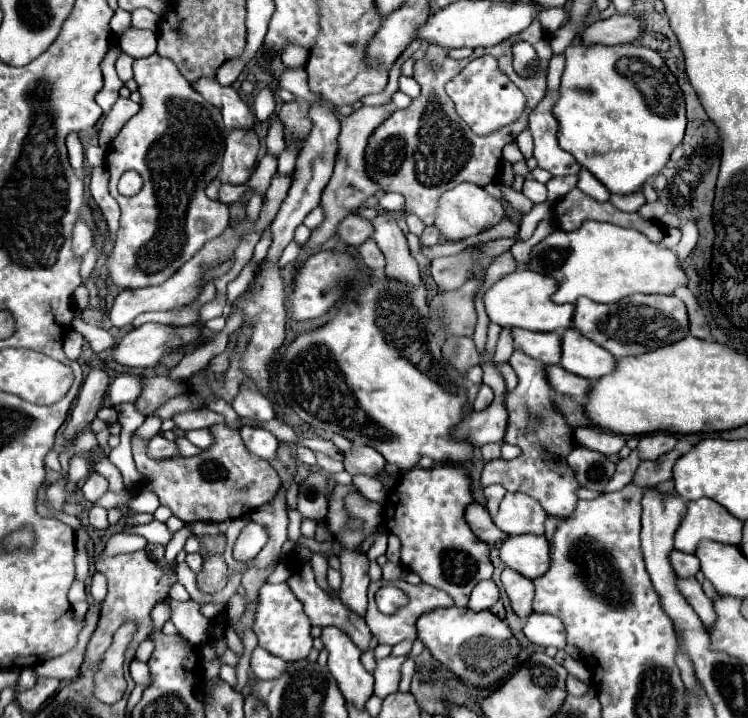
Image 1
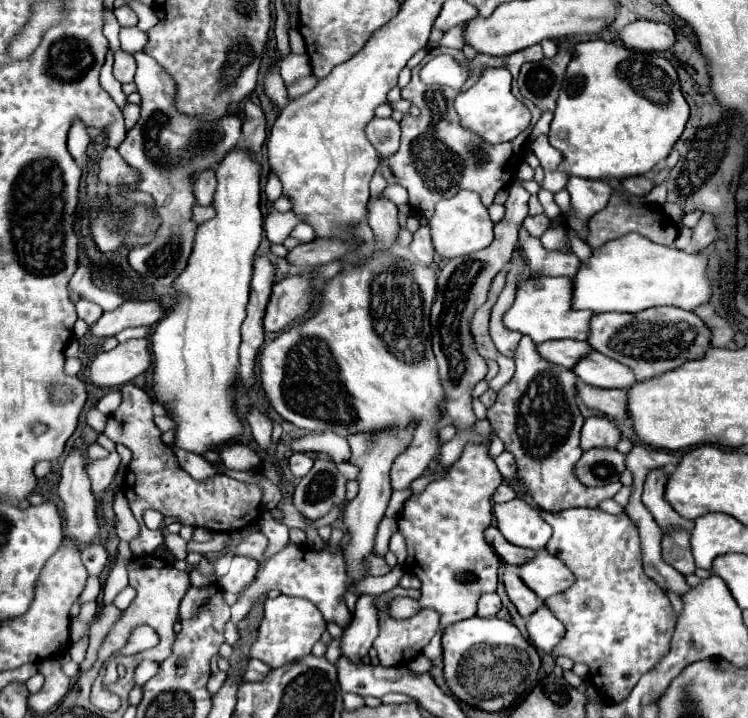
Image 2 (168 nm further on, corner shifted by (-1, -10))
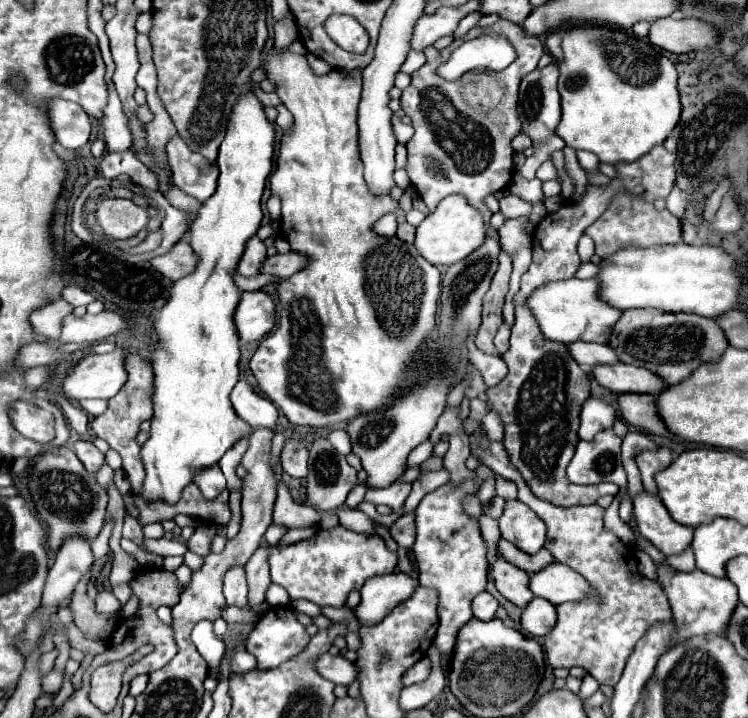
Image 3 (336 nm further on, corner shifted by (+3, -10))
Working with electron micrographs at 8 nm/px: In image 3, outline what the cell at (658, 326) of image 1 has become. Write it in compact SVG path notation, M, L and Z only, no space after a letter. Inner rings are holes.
M643 308L623 312L613 326L609 346L617 350L621 362L647 368L661 376L665 384L677 384L703 362L719 360L729 344L723 330L711 318L697 314L665 314L655 308Z

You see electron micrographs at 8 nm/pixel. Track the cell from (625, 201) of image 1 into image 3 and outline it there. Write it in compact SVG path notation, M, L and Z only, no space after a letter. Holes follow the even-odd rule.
M581 150L581 166L583 166L583 170L587 170L589 174L597 174L595 164L599 164L599 162L597 162L597 156L591 154L591 152Z

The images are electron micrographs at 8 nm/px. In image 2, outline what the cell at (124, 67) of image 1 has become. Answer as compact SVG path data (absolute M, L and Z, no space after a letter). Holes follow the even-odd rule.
M117 48L117 52L115 52L115 66L113 66L115 78L117 78L121 84L133 82L135 70L137 70L137 64L135 64L133 54L125 52L123 48Z

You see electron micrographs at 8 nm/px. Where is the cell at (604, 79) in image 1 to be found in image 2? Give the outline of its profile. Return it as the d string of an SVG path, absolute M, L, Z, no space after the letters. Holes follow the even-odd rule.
M587 40L577 42L567 66L565 82L559 92L555 118L551 122L549 144L563 152L561 172L569 176L603 180L607 176L629 178L643 176L651 168L665 160L685 130L689 118L689 106L681 94L679 78L673 64L653 52L631 50L615 42L605 40Z

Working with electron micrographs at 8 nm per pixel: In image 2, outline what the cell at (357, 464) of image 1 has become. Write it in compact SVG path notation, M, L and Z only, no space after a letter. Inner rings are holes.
M411 422L407 428L385 428L379 432L359 432L359 434L351 434L347 438L347 442L351 446L351 464L361 468L361 474L357 476L359 494L355 496L355 500L351 500L345 506L345 514L343 514L347 532L351 534L351 542L345 548L345 560L347 560L347 568L349 568L349 574L355 580L355 584L367 576L363 560L365 560L365 556L369 556L373 552L375 532L377 532L377 526L385 514L387 502L393 492L391 482L389 482L391 464L411 444L415 426L417 424Z

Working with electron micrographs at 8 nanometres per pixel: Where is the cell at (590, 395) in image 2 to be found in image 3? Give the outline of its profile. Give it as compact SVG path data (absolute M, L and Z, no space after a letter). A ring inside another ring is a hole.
M633 392L619 394L617 396L619 418L645 434L671 436L655 412L653 400L655 398L651 394L633 394Z

